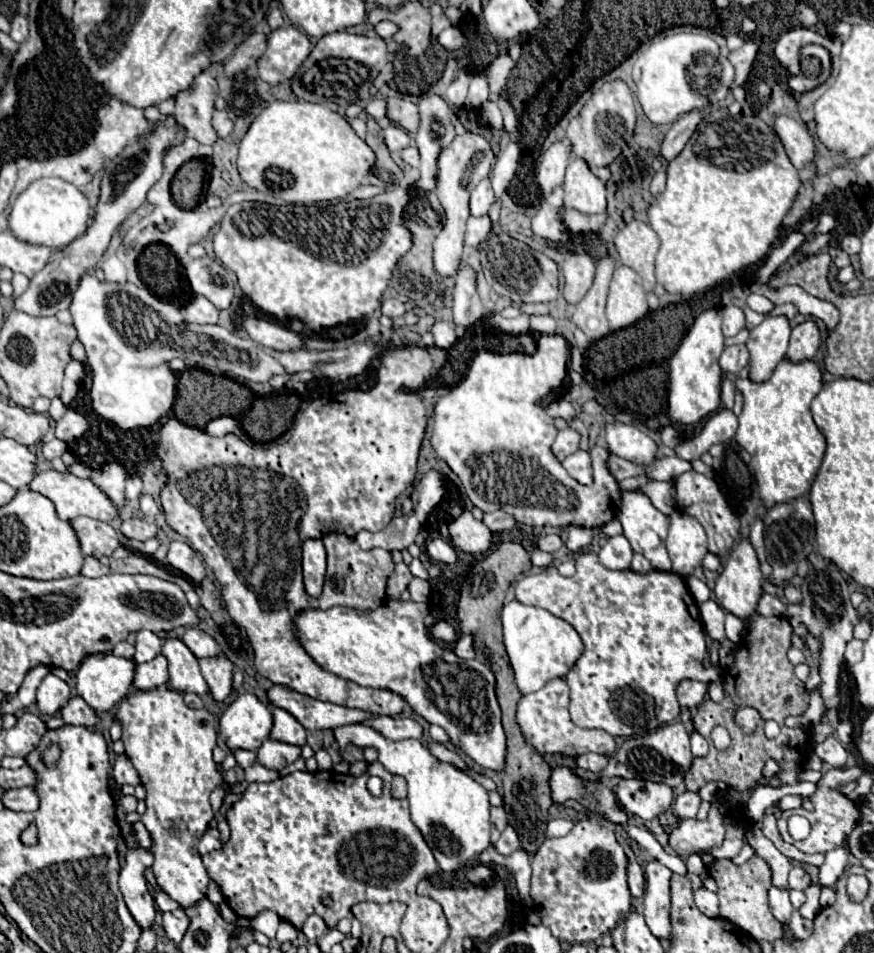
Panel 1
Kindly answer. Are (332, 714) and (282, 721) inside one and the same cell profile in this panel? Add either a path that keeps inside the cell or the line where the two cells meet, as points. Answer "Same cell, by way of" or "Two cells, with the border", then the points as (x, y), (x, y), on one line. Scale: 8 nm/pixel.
Two cells, with the border (271, 707), (285, 709), (292, 716), (295, 716), (295, 719), (299, 720), (299, 723), (308, 730)

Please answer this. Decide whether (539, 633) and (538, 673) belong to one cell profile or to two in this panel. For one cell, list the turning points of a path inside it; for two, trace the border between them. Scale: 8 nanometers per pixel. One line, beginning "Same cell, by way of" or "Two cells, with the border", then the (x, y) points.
Same cell, by way of (544, 666)

